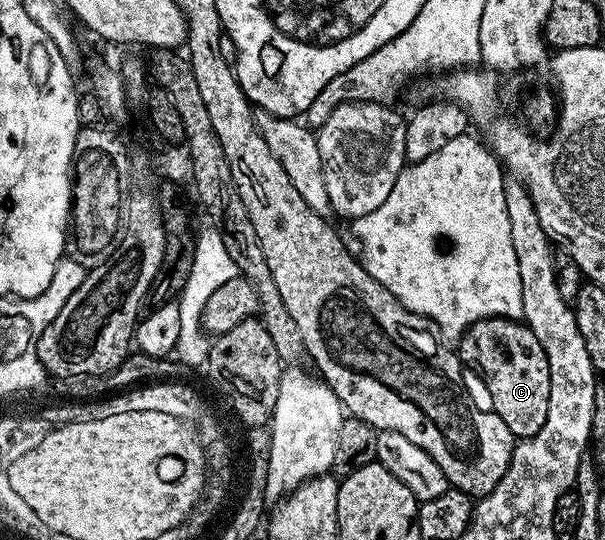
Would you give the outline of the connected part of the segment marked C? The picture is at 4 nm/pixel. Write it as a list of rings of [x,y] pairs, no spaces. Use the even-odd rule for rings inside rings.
[[[483,318],[464,331],[458,343],[458,357],[465,367],[473,366],[480,373],[488,394],[492,397],[491,409],[510,428],[513,439],[529,438],[546,424],[546,408],[550,408],[550,368],[538,336],[523,321],[511,318]]]

